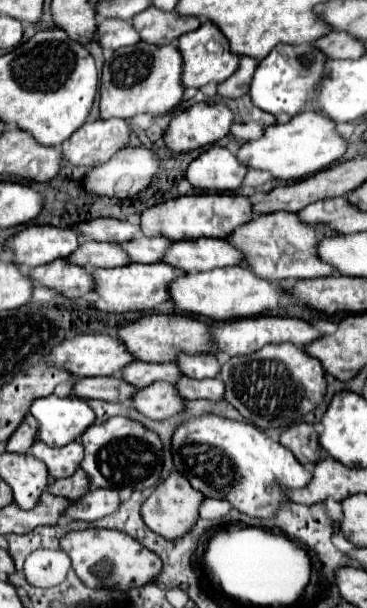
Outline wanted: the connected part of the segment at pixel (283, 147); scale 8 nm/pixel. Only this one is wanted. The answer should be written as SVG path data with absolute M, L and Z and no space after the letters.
M302 111L288 123L276 123L266 127L264 135L256 141L248 141L240 147L238 159L250 169L270 171L276 179L302 179L328 169L340 161L346 153L346 139L336 131L336 123L320 111Z

